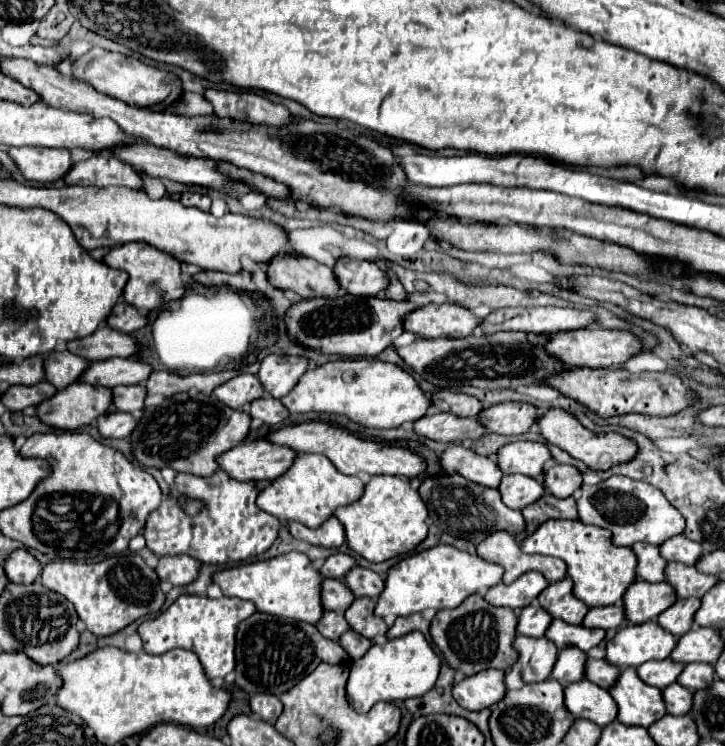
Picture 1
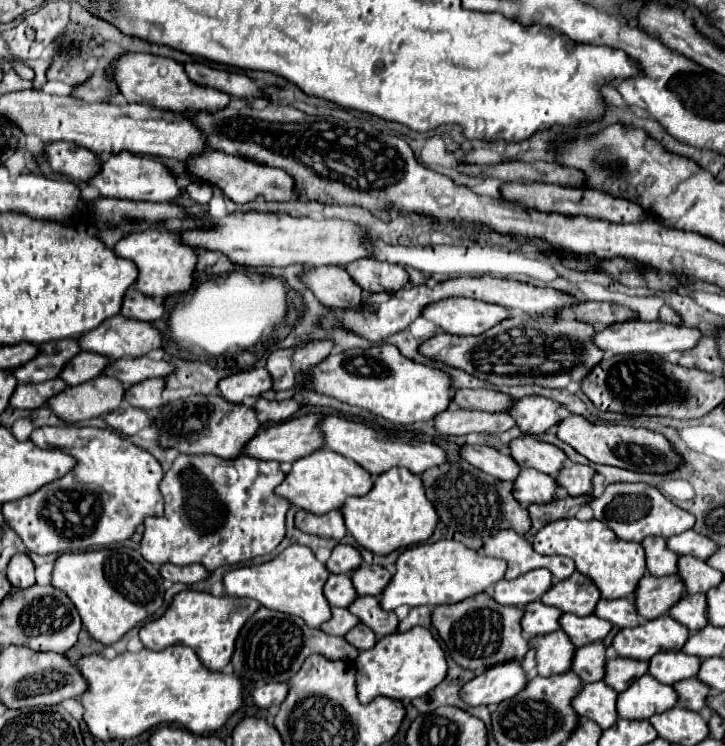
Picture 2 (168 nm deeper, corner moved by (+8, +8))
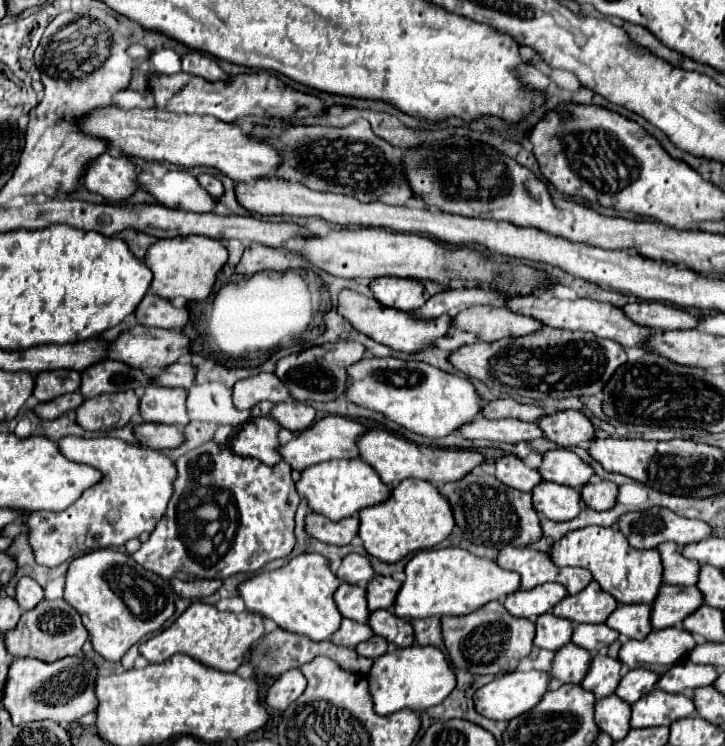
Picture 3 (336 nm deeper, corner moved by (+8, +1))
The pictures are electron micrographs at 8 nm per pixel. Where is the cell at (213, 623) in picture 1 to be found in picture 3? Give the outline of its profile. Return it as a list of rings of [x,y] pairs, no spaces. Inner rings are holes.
[[[194,601],[168,629],[162,633],[146,639],[140,645],[140,653],[150,663],[162,663],[174,653],[186,653],[194,657],[196,661],[214,667],[218,671],[236,671],[248,657],[248,651],[254,647],[254,643],[264,635],[264,623],[258,613],[242,611],[218,611],[216,607]]]

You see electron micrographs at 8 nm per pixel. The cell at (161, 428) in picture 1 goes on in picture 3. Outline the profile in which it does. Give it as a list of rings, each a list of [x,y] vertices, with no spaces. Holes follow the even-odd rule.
[[[258,417],[244,425],[244,429],[230,441],[232,451],[242,457],[256,457],[266,465],[276,465],[282,457],[278,453],[278,431],[282,427],[272,417]]]

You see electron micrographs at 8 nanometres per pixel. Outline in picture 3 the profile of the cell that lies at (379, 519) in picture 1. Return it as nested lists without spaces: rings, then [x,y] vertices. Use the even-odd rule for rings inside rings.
[[[406,479],[404,483],[394,487],[388,501],[360,511],[358,535],[364,543],[364,549],[372,557],[384,563],[396,563],[408,553],[430,549],[442,543],[452,529],[454,529],[452,509],[448,499],[444,499],[444,495],[440,493],[440,489],[428,481]]]

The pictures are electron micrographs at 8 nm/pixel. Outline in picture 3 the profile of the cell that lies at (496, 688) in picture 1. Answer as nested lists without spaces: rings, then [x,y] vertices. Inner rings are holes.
[[[536,669],[504,673],[474,693],[474,707],[480,715],[488,719],[510,721],[516,715],[522,715],[530,711],[532,707],[536,707],[536,701],[540,701],[542,695],[548,691],[548,681],[550,681],[550,675],[544,671],[536,671]]]

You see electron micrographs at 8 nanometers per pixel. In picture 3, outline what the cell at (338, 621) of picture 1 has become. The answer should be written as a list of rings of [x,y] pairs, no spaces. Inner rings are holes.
[[[344,619],[340,631],[332,635],[332,643],[344,645],[344,647],[356,647],[362,641],[368,641],[372,637],[372,629],[364,623],[356,623],[352,619]]]

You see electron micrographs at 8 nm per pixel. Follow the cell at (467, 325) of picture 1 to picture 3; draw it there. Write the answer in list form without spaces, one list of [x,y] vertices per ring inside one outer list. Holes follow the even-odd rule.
[[[476,305],[458,313],[452,321],[454,327],[476,333],[484,341],[496,341],[504,337],[530,335],[532,331],[540,331],[544,325],[528,315],[518,315],[508,307],[488,307]]]

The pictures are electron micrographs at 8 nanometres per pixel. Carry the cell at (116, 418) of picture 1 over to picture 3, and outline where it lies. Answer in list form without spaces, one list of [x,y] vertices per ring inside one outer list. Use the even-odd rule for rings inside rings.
[[[140,423],[134,429],[134,435],[138,437],[140,445],[162,451],[162,449],[176,449],[184,443],[184,431],[180,431],[174,425],[162,425],[162,423]]]

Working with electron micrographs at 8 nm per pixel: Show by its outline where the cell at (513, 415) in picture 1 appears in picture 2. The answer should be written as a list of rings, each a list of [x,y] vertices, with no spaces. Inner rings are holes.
[[[524,396],[514,400],[508,414],[516,420],[516,426],[524,434],[542,434],[550,426],[556,426],[562,418],[558,416],[560,404],[542,396]]]

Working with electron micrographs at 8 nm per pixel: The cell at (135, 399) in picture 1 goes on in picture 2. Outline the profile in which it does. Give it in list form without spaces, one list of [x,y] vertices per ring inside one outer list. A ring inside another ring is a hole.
[[[152,378],[152,380],[144,380],[140,384],[134,384],[126,390],[124,400],[134,406],[134,408],[142,408],[142,410],[152,410],[152,408],[160,408],[164,404],[162,400],[162,388],[164,388],[164,380],[162,378]]]

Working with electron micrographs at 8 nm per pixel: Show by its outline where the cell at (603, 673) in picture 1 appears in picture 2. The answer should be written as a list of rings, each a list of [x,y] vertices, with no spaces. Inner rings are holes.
[[[608,658],[604,666],[604,682],[616,692],[622,692],[632,684],[632,680],[646,674],[646,666],[646,662],[632,658]]]

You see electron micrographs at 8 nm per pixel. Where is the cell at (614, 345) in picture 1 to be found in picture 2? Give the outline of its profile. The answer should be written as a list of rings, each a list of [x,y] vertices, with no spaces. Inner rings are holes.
[[[626,320],[612,324],[592,336],[592,344],[598,344],[598,348],[606,354],[636,354],[636,352],[648,352],[648,354],[666,354],[666,352],[682,352],[696,346],[700,340],[700,332],[686,326],[674,326],[664,322],[644,322],[644,320]]]

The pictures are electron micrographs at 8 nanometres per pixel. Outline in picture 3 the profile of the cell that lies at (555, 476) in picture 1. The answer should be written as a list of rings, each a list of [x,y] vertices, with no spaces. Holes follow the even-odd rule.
[[[594,479],[582,489],[582,501],[594,511],[608,511],[616,505],[618,485],[612,481]]]

